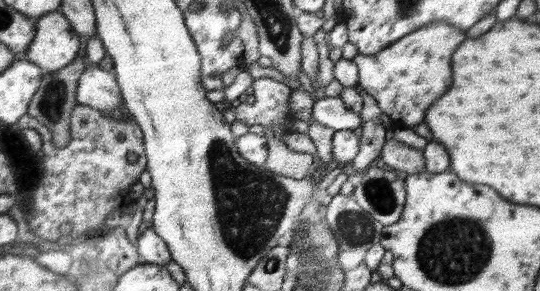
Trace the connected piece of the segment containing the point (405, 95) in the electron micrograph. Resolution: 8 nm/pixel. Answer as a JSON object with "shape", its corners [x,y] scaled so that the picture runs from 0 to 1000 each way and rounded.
{"shape":[[[822,72],[774,96],[735,137],[711,175],[678,192],[663,182],[654,210],[663,230],[663,292],[696,340],[704,378],[744,443],[785,419],[789,375],[837,289],[833,192],[863,134],[863,113]]]}

